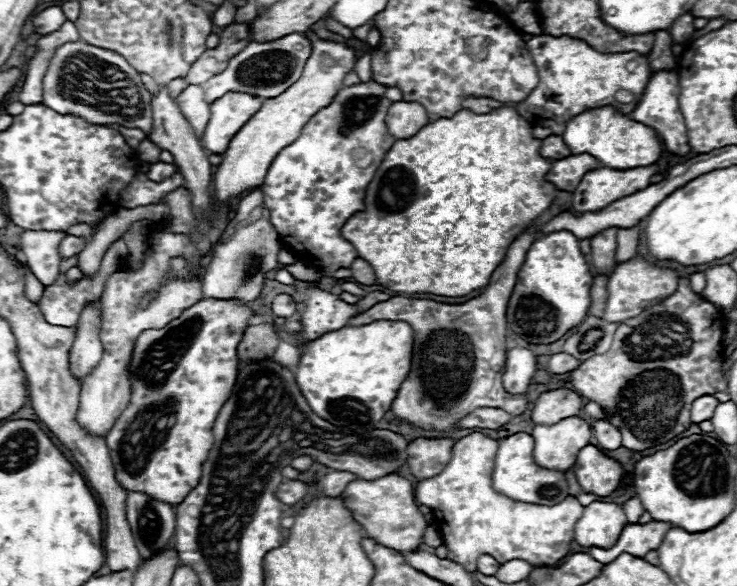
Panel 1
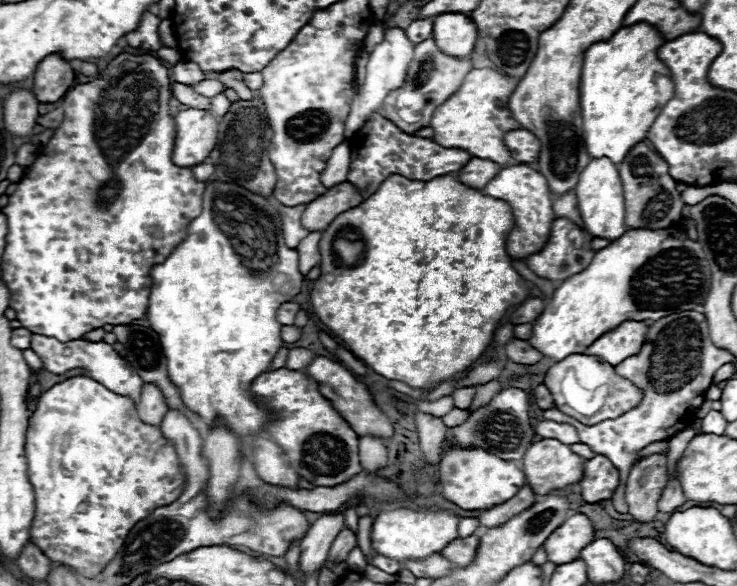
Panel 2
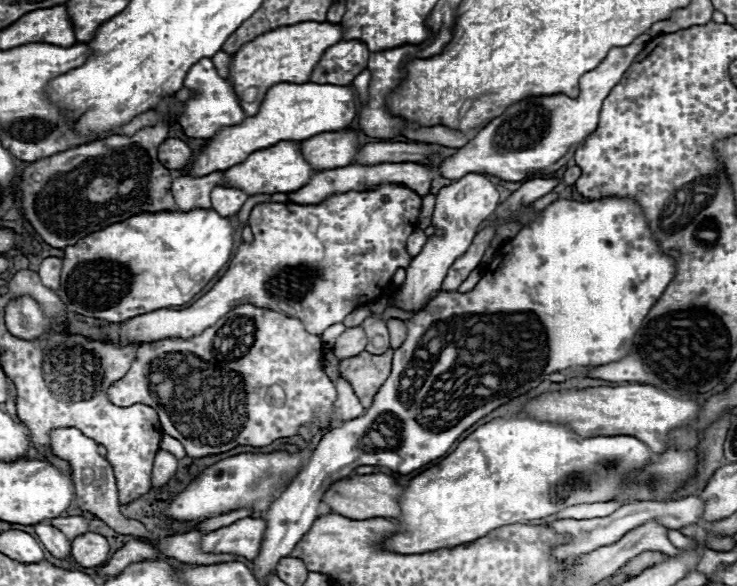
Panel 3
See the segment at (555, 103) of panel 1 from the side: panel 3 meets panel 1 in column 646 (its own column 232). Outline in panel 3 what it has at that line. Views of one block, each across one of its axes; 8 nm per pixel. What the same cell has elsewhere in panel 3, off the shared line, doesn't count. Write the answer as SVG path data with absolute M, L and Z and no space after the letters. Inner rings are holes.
M306 22L306 24L292 24L286 28L276 28L274 32L266 32L266 36L258 36L258 40L252 40L250 44L242 46L232 56L228 82L234 84L234 90L238 96L246 88L252 88L252 86L258 88L256 102L242 102L244 112L248 116L256 116L266 92L280 82L290 82L290 84L308 82L316 64L320 62L322 54L326 52L326 48L330 48L342 40L342 32L344 32L342 24Z

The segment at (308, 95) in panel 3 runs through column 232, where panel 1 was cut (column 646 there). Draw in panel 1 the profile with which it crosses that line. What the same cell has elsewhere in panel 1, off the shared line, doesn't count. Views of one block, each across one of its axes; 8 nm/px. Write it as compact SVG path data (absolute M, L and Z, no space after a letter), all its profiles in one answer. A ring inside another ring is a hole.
M614 106L590 108L590 110L580 112L578 116L570 118L566 122L566 130L564 130L562 138L570 146L572 154L586 152L586 154L594 156L596 160L600 160L602 166L618 168L618 170L654 164L662 152L658 134L652 128L646 128L646 124L638 124L636 120L630 120L630 116L618 112Z

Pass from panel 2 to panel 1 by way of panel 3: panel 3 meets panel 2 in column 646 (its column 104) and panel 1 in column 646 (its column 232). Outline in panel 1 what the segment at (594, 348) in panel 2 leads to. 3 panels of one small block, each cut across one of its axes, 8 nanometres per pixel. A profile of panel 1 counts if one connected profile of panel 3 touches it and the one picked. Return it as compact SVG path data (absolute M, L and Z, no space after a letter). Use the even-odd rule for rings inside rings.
M644 256L630 258L630 260L618 264L608 280L608 300L606 300L602 318L608 322L624 322L628 318L638 316L644 308L650 308L650 304L656 304L656 302L672 296L678 288L678 280L680 280L680 276L672 268L662 268Z

